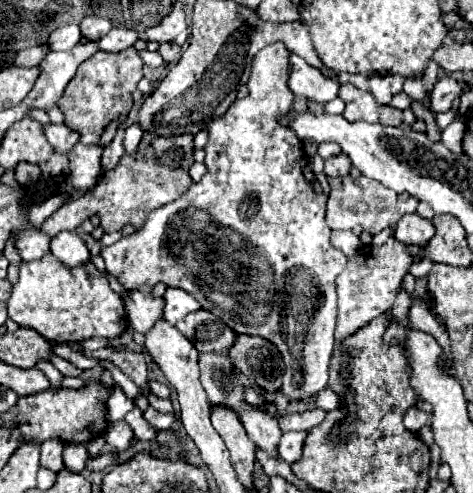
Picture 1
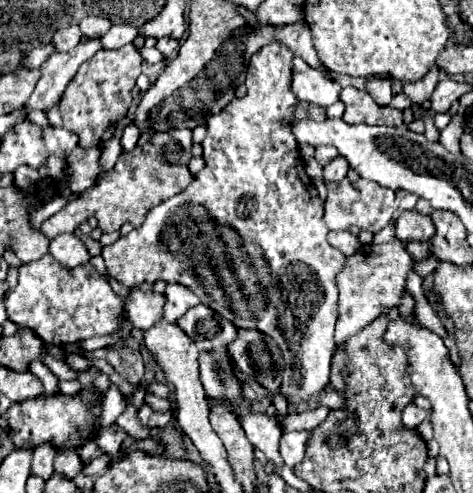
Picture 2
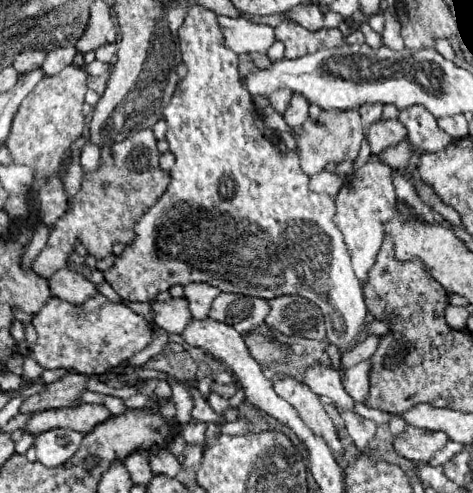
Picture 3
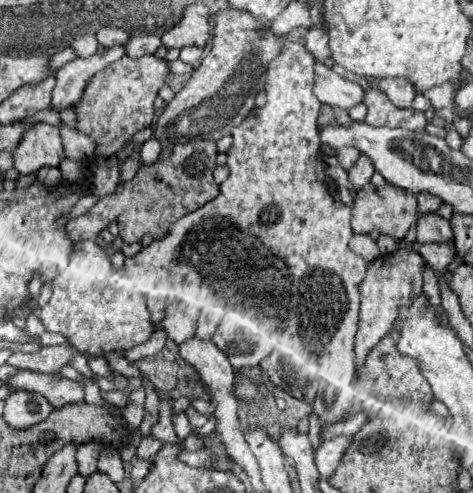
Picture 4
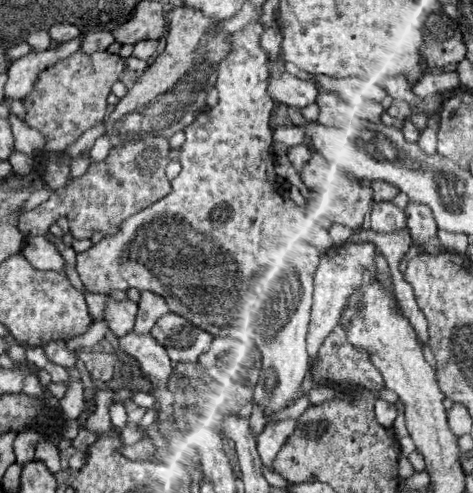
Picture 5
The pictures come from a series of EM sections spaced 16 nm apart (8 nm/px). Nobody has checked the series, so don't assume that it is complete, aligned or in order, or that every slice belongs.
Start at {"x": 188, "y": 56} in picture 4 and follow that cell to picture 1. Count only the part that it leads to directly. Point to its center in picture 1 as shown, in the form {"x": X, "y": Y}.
{"x": 169, "y": 52}

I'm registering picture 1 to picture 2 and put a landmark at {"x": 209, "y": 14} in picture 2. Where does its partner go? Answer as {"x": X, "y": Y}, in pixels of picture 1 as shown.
{"x": 211, "y": 17}

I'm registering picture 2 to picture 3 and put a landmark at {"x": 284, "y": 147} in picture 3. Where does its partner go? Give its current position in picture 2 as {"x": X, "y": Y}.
{"x": 315, "y": 195}

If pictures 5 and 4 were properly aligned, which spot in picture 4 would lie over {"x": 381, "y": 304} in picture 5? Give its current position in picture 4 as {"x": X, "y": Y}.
{"x": 427, "y": 313}

